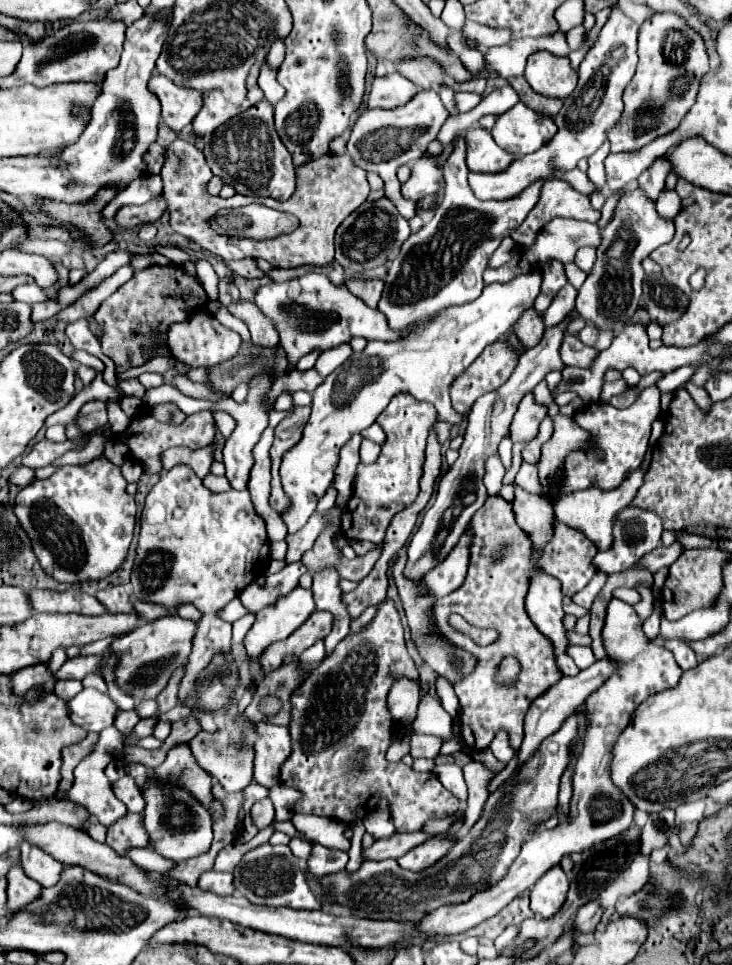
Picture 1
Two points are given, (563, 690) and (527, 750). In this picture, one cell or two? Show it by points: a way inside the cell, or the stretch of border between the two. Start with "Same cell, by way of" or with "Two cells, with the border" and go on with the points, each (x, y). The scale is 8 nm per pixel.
Same cell, by way of (550, 720)

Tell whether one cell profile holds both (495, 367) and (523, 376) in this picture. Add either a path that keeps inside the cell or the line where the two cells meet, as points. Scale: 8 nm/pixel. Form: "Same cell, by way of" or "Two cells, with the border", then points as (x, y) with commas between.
Two cells, with the border (468, 414), (473, 404), (481, 396), (497, 391), (509, 380), (517, 367), (519, 356)

